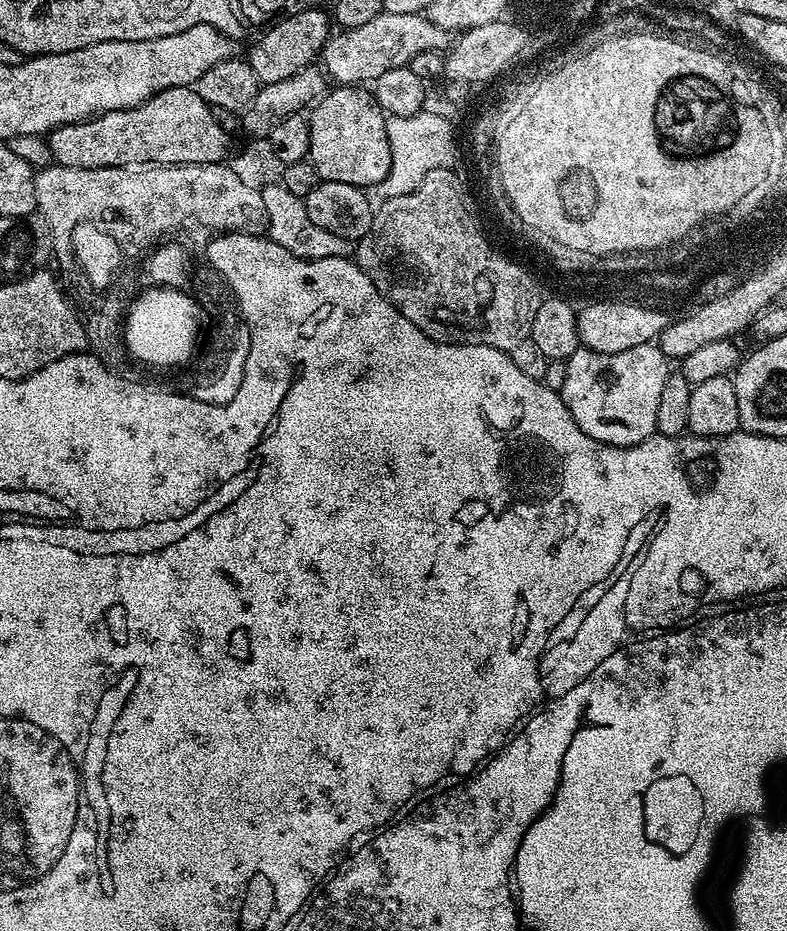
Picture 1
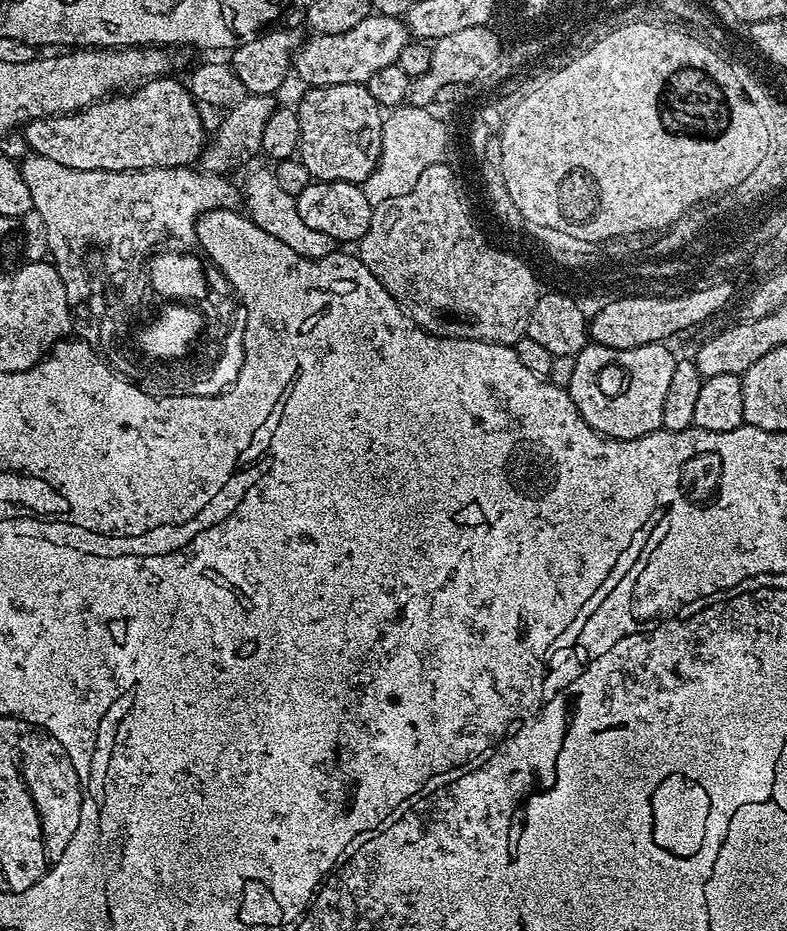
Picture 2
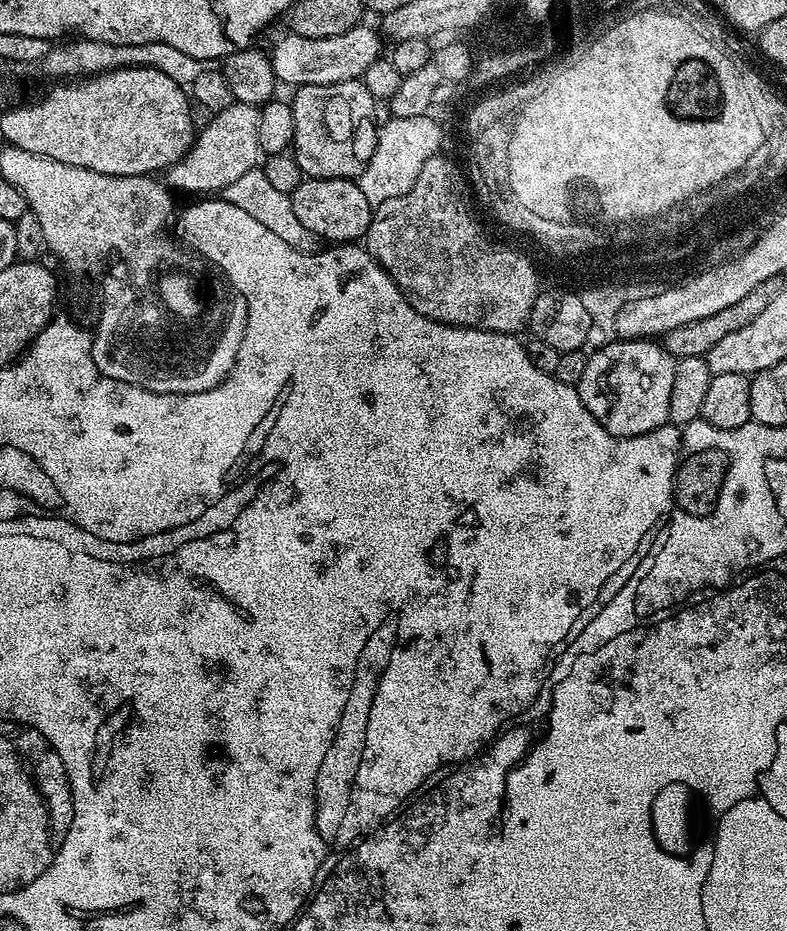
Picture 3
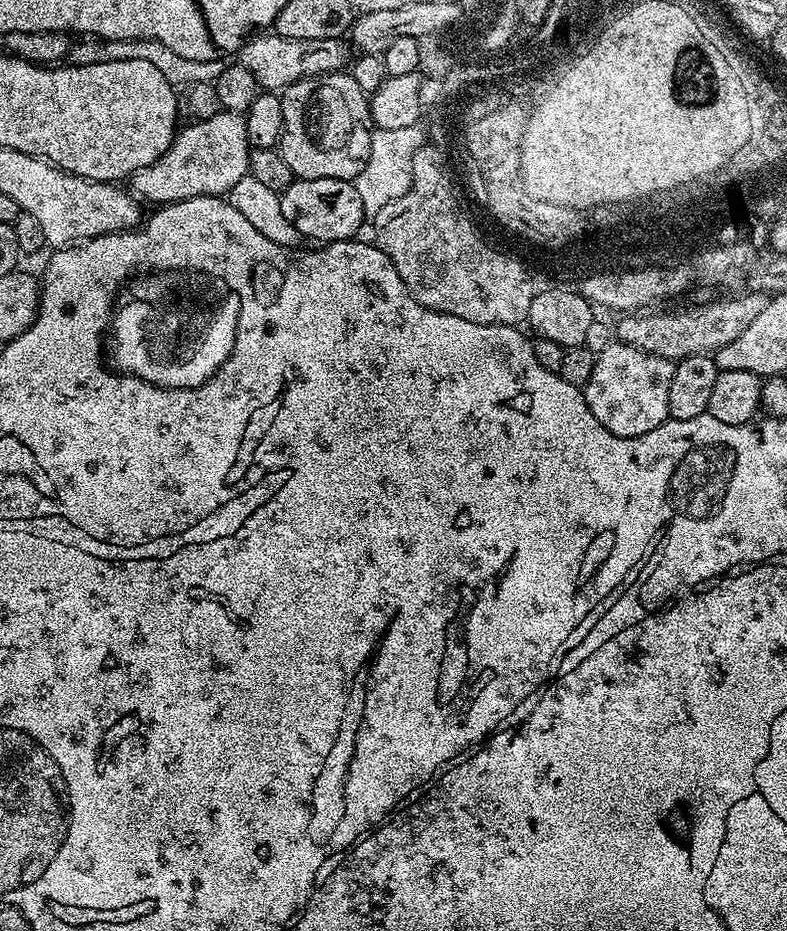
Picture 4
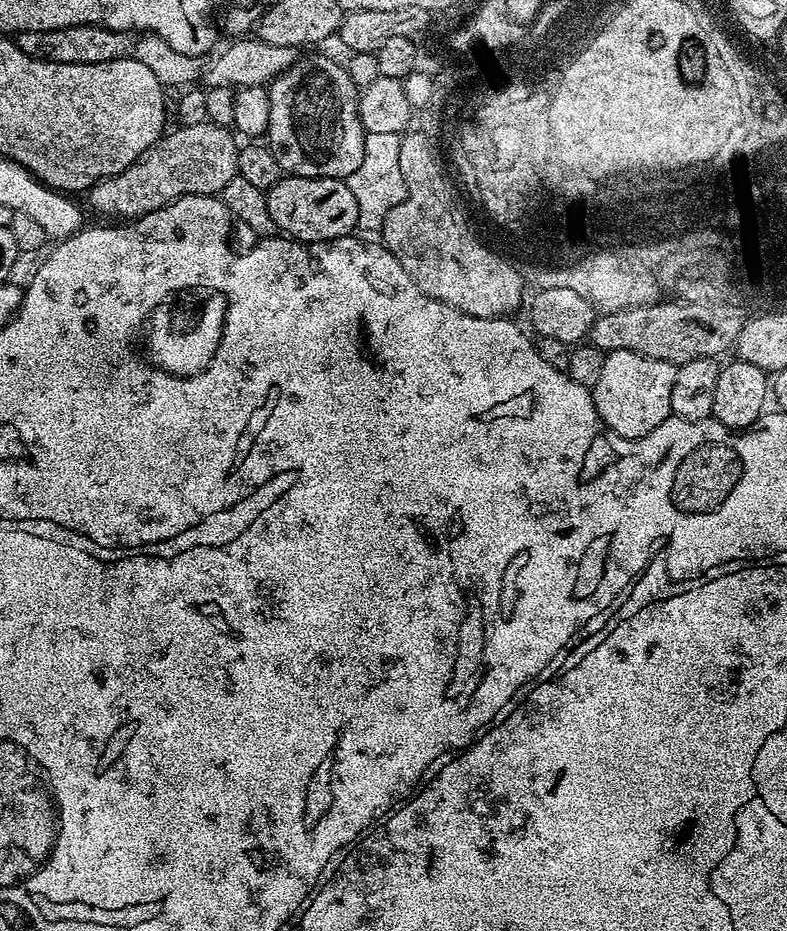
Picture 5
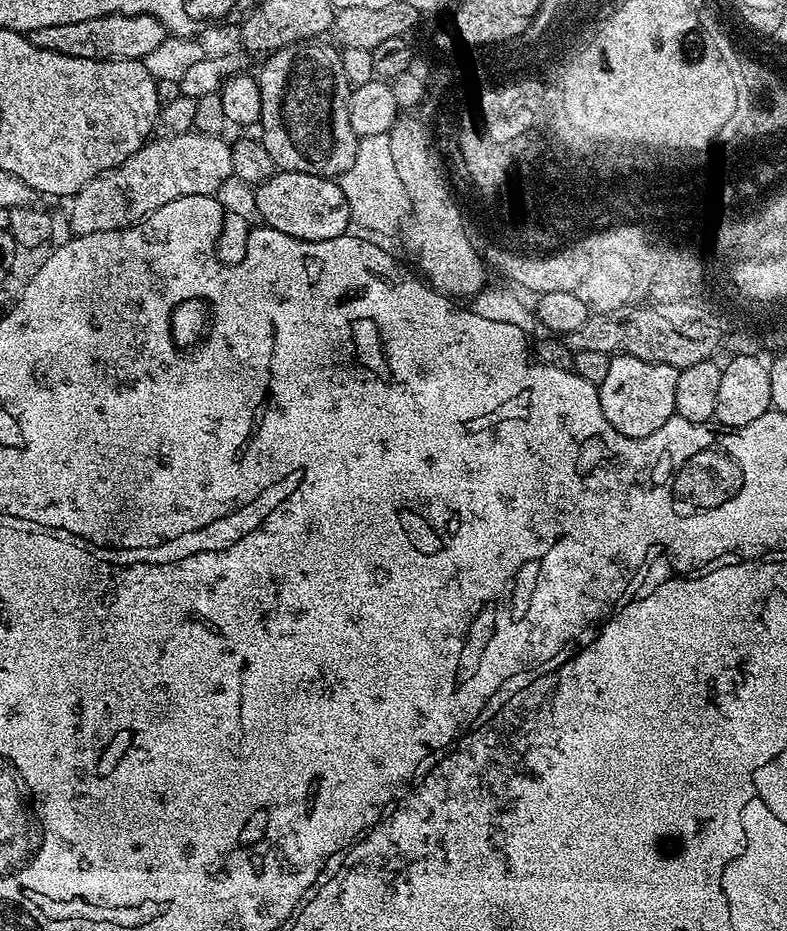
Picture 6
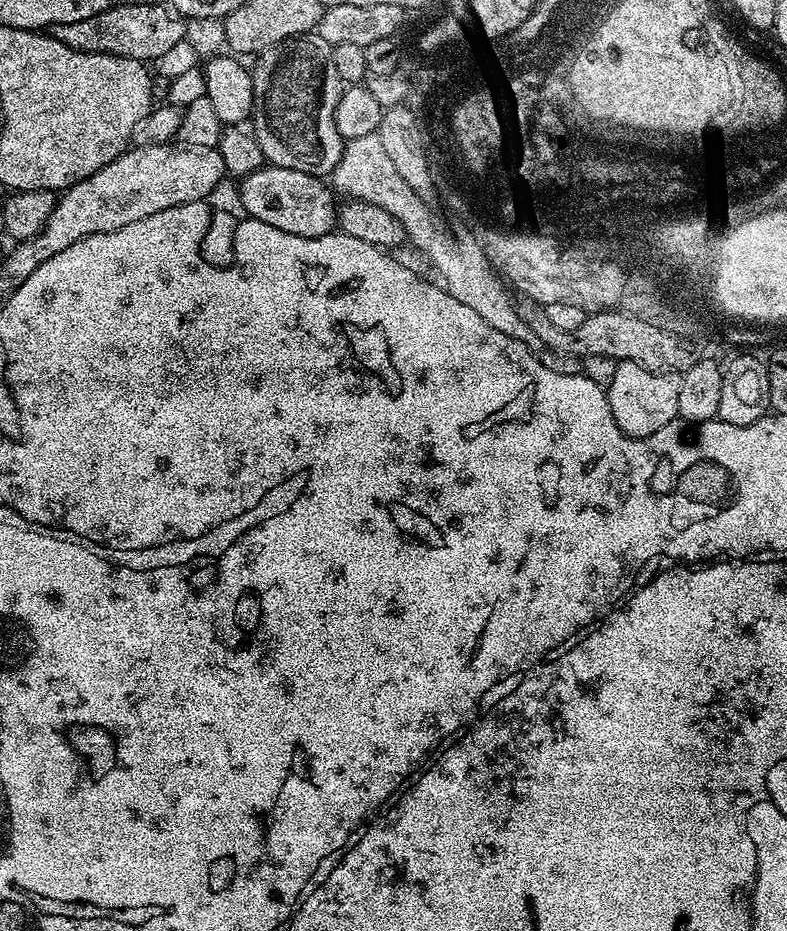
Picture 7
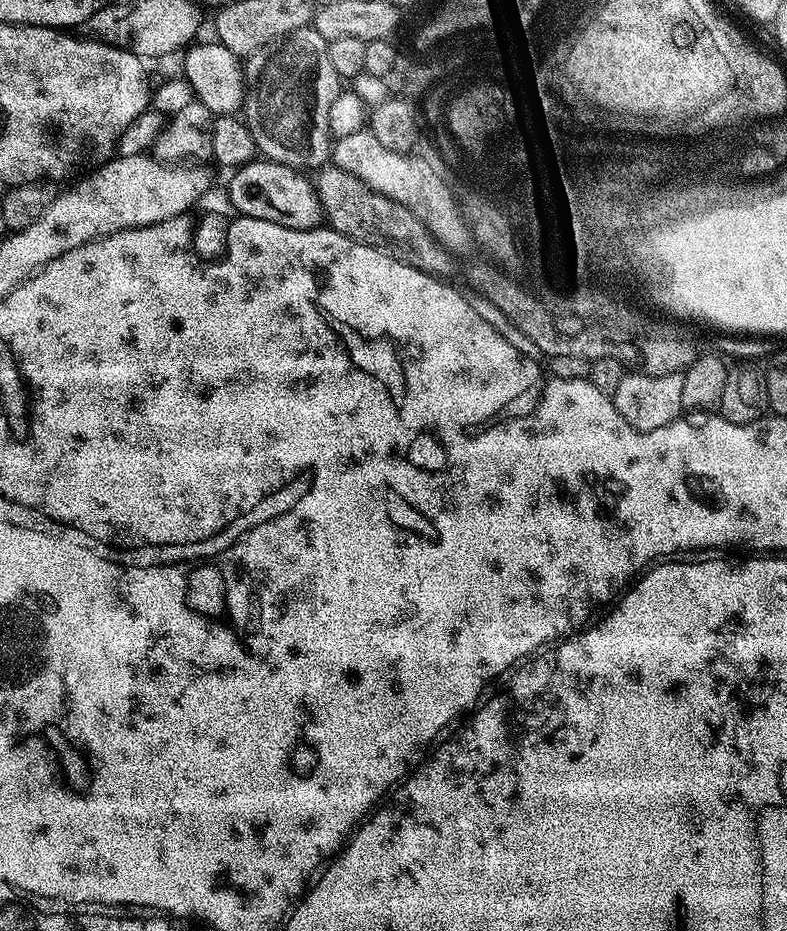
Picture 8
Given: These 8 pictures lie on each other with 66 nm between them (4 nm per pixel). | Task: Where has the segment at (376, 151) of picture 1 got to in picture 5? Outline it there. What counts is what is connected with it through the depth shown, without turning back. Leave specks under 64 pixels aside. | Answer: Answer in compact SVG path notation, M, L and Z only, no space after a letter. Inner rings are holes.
M328 56L297 59L267 90L270 122L266 143L285 173L343 180L362 166L366 133L360 121L360 98L343 63L335 64Z

